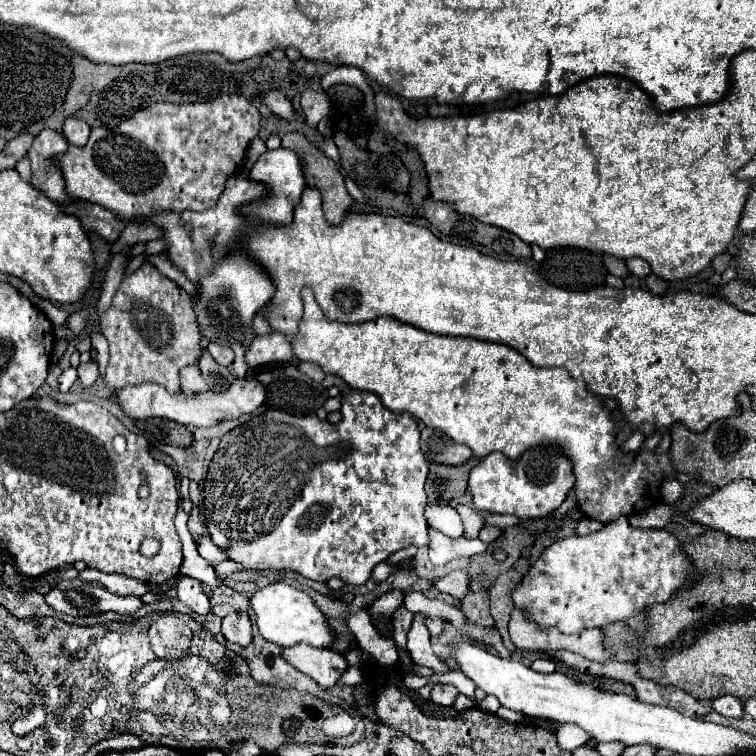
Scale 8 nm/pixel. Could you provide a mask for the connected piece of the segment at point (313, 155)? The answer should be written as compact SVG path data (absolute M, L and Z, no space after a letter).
M296 132L286 134L286 136L282 138L282 148L288 148L288 150L296 152L296 156L300 158L300 166L302 166L302 172L304 172L306 186L308 186L308 188L320 190L320 194L322 194L322 210L324 210L324 218L326 218L330 224L340 224L340 222L344 220L344 216L352 210L354 200L352 200L352 196L348 194L348 190L346 190L344 176L340 174L338 164L336 164L332 158L328 158L324 152L320 152L316 144L308 142L302 134L296 134Z

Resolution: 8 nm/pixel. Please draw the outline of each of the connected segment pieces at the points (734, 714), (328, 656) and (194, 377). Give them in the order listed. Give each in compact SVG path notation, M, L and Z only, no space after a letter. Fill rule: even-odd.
M720 696L712 702L712 708L728 718L742 718L744 716L744 704L736 696Z
M296 644L284 648L284 658L300 672L314 678L324 690L336 686L340 676L348 670L348 662L340 652L328 648L314 648L310 644Z
M188 364L180 370L180 384L184 392L206 392L208 384L200 376L200 370L196 364Z

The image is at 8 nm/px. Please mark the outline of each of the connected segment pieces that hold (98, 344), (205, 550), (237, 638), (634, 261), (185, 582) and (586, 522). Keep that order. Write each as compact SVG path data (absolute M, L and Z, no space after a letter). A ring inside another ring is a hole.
M93 332L90 334L92 346L97 350L97 362L99 373L105 374L109 361L109 346L105 337L101 333Z
M208 534L202 536L200 540L194 540L194 542L196 542L196 550L198 550L198 554L200 554L204 560L208 560L210 564L218 564L218 562L222 562L222 560L228 558L228 556L226 556L226 550L214 546L214 542L210 540Z
M236 610L222 618L222 634L226 640L236 642L240 646L248 646L252 642L252 624L250 616L244 610Z
M630 258L630 260L626 260L626 264L634 276L648 276L650 274L650 264L642 258Z
M184 576L178 584L178 600L182 604L186 604L190 610L198 612L198 614L208 614L210 612L210 600L208 596L202 592L202 584L194 578Z
M582 518L582 520L578 522L576 534L580 534L580 536L584 536L584 534L592 534L592 532L600 530L602 526L604 526L604 524L602 524L600 520L596 520L596 518Z

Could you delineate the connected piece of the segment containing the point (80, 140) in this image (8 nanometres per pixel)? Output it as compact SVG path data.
M70 116L70 118L66 118L66 122L64 122L62 136L68 140L68 144L84 146L84 144L88 142L88 136L90 136L90 126L88 126L84 120L78 120L78 118Z

